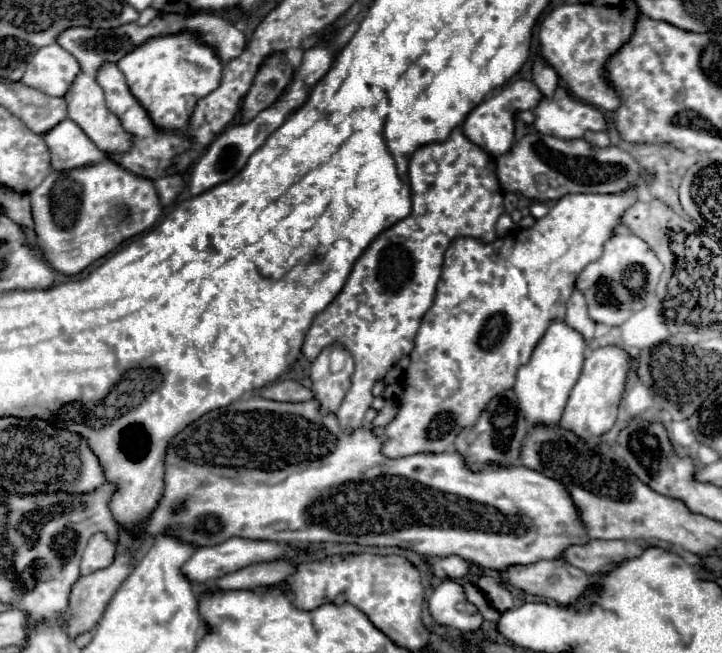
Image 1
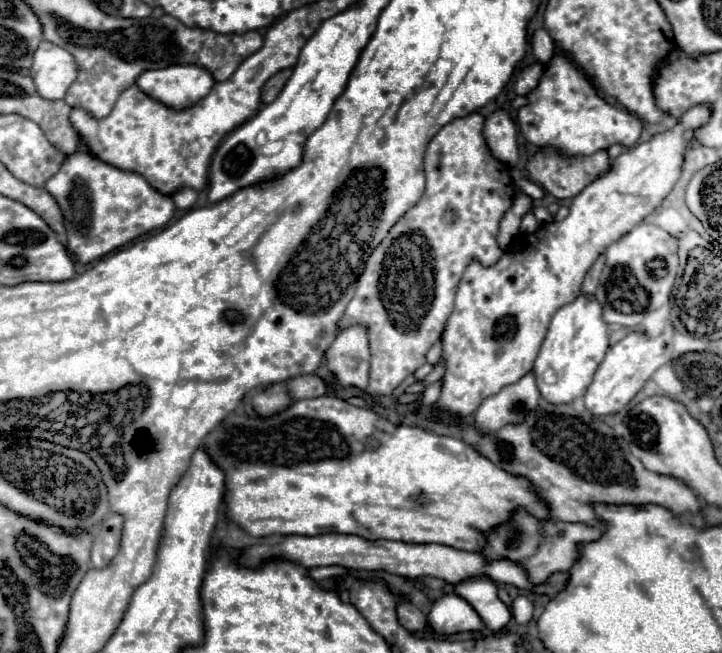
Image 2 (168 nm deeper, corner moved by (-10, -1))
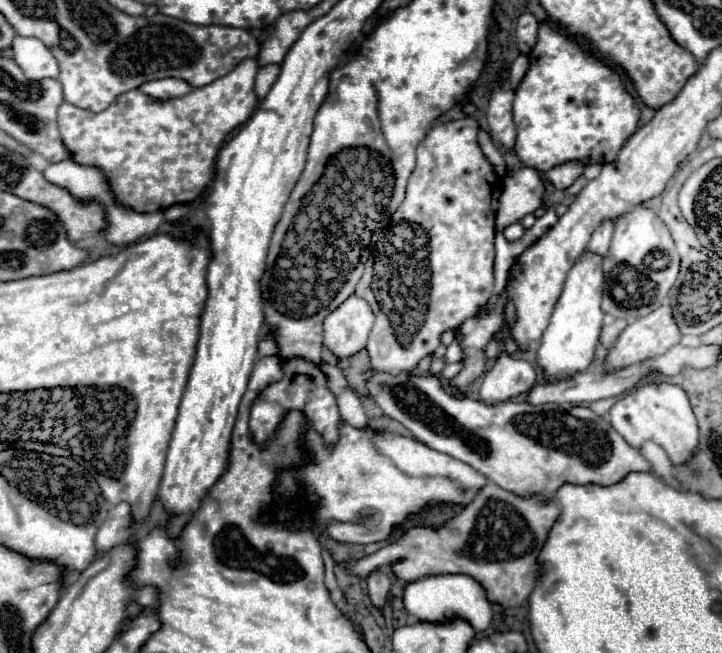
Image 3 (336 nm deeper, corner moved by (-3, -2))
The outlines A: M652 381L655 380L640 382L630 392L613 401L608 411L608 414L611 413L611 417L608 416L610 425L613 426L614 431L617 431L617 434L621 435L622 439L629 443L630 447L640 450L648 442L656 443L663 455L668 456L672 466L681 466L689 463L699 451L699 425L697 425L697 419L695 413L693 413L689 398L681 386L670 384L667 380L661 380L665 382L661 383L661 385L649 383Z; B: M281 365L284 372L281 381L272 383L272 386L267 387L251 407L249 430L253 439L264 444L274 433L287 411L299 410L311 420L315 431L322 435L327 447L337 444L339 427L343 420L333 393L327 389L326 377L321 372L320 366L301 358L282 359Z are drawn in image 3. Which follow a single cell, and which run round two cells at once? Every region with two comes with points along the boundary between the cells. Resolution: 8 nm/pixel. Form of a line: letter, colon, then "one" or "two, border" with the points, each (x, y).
A: one
B: one

